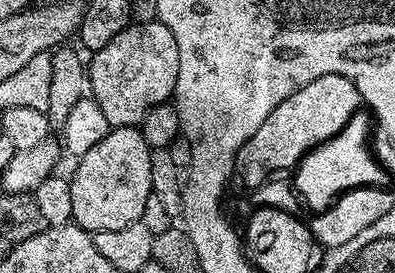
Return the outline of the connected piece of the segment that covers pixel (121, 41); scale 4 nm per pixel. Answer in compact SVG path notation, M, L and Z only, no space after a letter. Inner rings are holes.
M158 19L145 23L130 23L115 38L111 38L107 46L92 53L91 59L93 61L88 61L87 64L89 91L112 127L127 128L140 125L141 119L151 106L164 104L173 95L175 78L179 74L179 46L175 46L175 34L171 34L171 30L167 30L167 26Z

